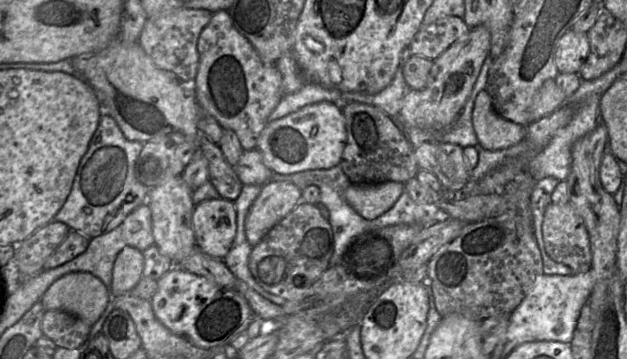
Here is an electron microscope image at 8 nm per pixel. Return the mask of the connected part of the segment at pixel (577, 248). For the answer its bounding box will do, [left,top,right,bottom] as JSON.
[542,202,592,274]

